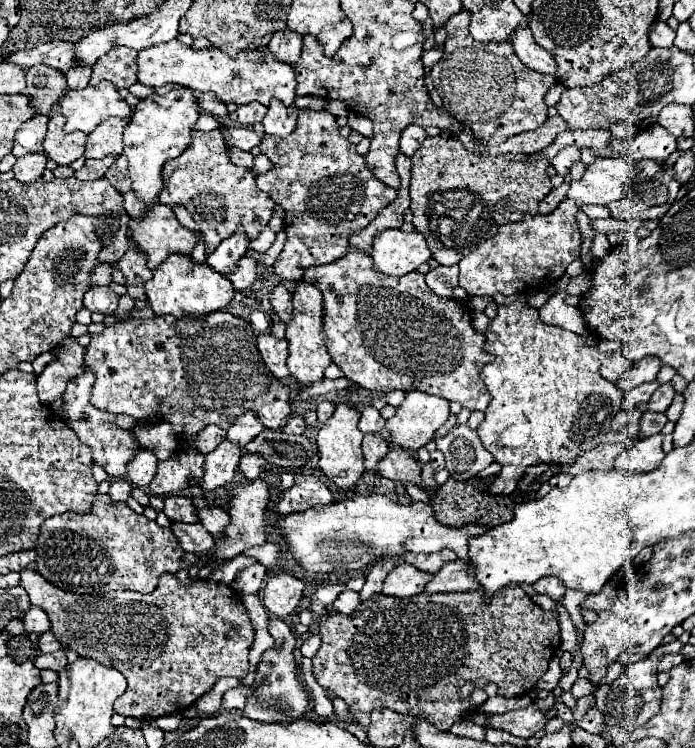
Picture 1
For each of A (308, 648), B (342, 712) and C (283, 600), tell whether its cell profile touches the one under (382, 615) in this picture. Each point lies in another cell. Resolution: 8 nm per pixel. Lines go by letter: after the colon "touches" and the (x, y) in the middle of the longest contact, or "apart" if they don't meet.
A: touches (320, 644)
B: touches (345, 703)
C: apart

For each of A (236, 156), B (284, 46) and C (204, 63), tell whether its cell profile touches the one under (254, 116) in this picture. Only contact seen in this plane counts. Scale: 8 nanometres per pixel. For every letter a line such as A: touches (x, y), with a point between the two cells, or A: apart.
A: apart
B: apart
C: touches (254, 101)

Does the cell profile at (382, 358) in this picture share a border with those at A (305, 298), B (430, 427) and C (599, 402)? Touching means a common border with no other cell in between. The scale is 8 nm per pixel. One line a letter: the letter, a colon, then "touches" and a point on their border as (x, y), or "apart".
A: touches (322, 316)
B: touches (428, 393)
C: touches (481, 370)

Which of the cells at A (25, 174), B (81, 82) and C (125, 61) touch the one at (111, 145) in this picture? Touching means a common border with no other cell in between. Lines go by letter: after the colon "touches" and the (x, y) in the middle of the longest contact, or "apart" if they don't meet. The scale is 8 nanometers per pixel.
A: apart
B: apart
C: apart

